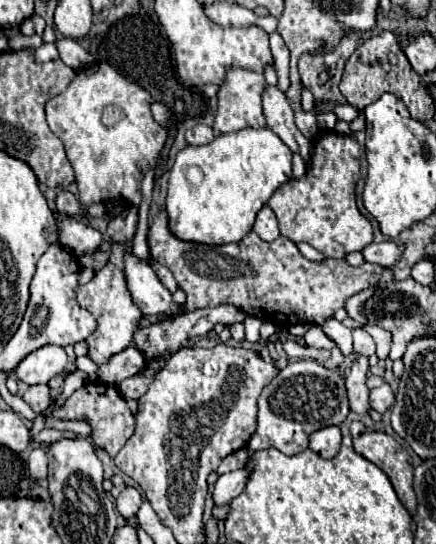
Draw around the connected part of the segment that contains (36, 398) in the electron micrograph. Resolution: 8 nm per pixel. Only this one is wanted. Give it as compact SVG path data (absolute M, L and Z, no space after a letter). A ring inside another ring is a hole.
M33 385L33 387L27 387L27 391L25 391L25 395L23 395L23 401L39 415L39 421L43 421L41 413L51 405L49 387L47 387L47 385Z

